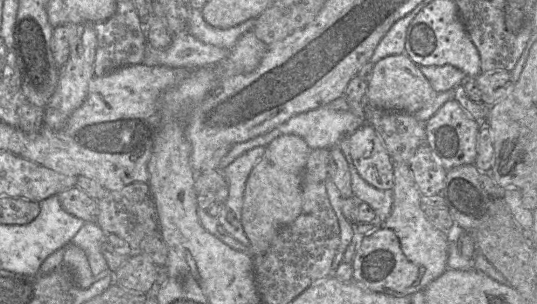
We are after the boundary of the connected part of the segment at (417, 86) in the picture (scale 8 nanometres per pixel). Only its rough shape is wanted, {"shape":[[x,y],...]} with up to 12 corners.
{"shape":[[405,53],[382,58],[369,107],[414,114],[435,97]]}

